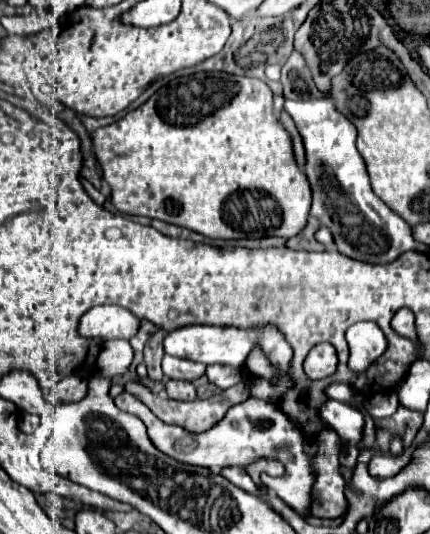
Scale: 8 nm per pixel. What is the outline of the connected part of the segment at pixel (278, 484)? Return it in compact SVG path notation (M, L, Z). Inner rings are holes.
M122 392L120 396L114 398L114 402L118 408L142 418L142 422L148 428L148 438L152 440L152 444L178 462L220 472L226 466L248 466L258 458L280 460L286 466L286 472L280 478L270 478L268 474L262 474L262 482L266 482L266 486L276 496L280 496L282 502L286 502L292 510L296 510L302 518L312 516L310 506L312 506L312 490L316 482L312 472L312 456L304 452L302 434L298 434L298 428L294 426L294 422L290 422L290 418L286 418L286 414L282 414L282 410L278 410L276 404L258 400L258 398L248 398L242 404L232 406L228 414L222 418L222 422L218 422L206 432L194 434L184 430L182 426L174 426L158 420L150 412L150 408L146 408L144 402L134 398L130 392Z

